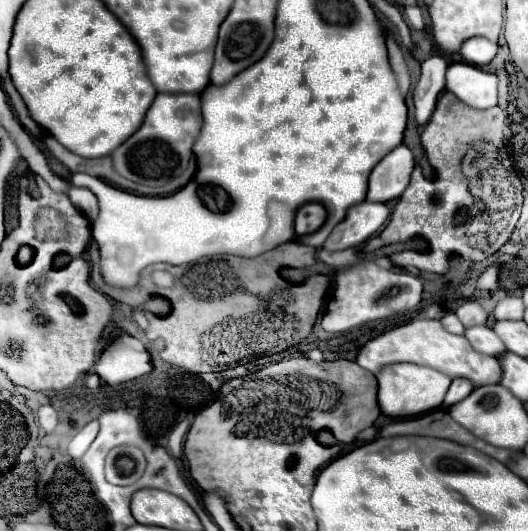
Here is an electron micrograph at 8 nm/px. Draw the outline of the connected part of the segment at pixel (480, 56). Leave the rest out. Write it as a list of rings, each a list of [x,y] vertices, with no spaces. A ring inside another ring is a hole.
[[[469,38],[469,42],[465,42],[465,46],[461,48],[461,56],[475,66],[485,66],[489,64],[495,54],[497,54],[497,42],[491,42],[487,38]]]

